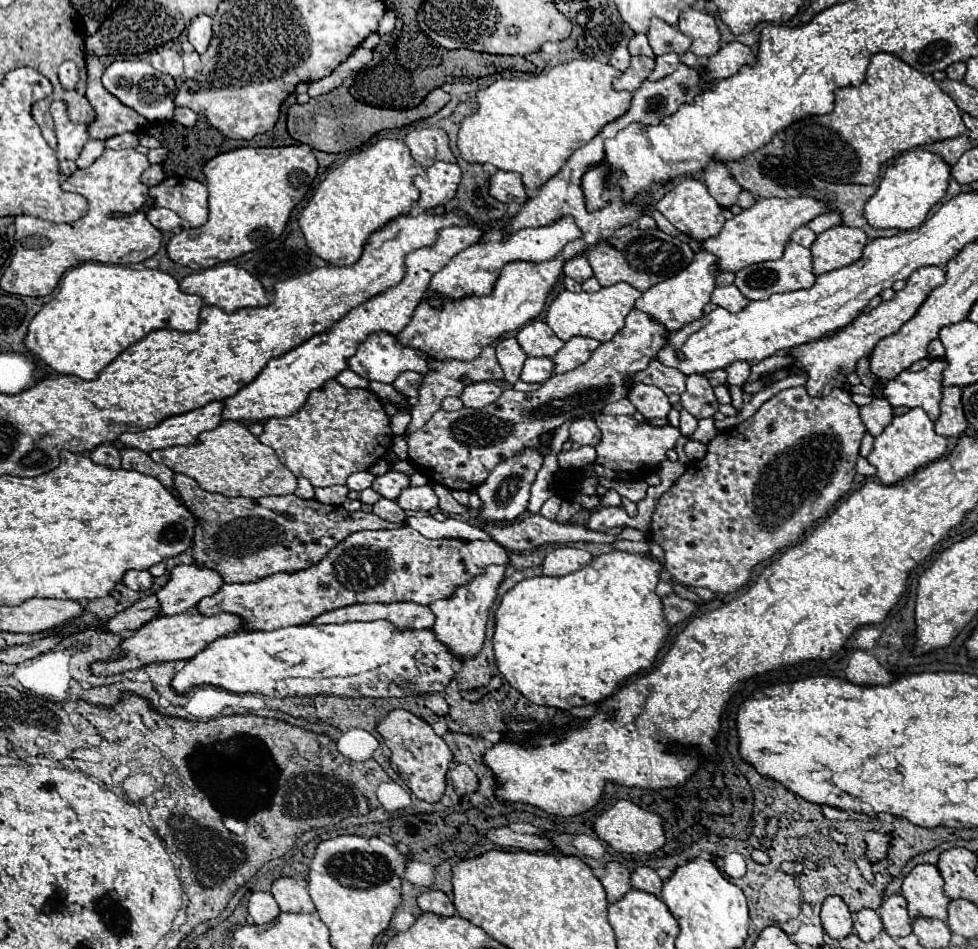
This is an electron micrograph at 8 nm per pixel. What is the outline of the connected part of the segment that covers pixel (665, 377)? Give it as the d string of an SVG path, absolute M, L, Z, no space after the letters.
M653 358L649 362L649 366L645 370L639 370L635 374L627 374L625 376L625 384L653 384L657 388L661 388L665 394L683 394L685 392L685 380L687 376L677 370L677 368L669 368L665 364L661 364L657 358Z

